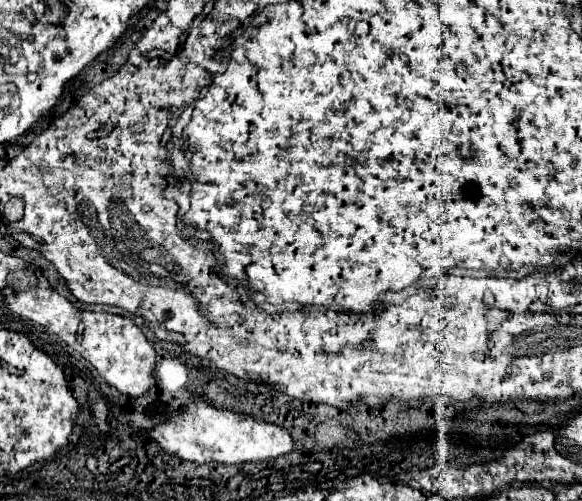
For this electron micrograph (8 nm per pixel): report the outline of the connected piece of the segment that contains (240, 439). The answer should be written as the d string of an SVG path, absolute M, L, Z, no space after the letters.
M196 398L190 406L176 416L174 420L156 426L150 436L160 444L160 448L172 456L178 456L196 464L246 464L246 462L264 462L272 458L280 458L284 454L294 452L294 440L288 430L270 422L252 420L246 416L238 416L230 410L216 410L204 398Z

